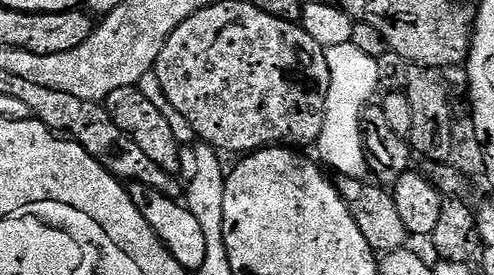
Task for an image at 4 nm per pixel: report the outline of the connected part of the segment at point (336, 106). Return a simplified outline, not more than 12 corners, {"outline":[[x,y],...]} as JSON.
{"outline":[[325,48],[331,83],[319,160],[363,178],[361,117],[379,90],[375,59]]}

